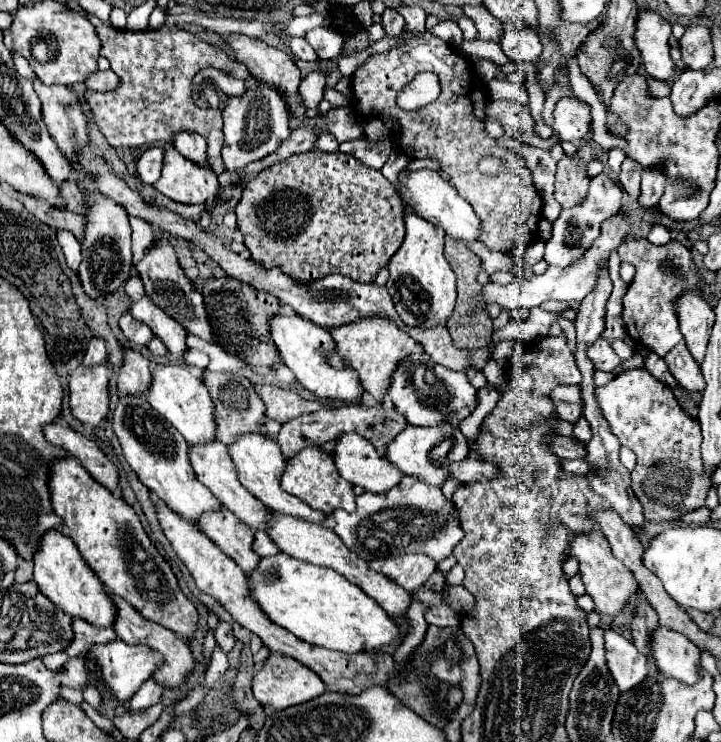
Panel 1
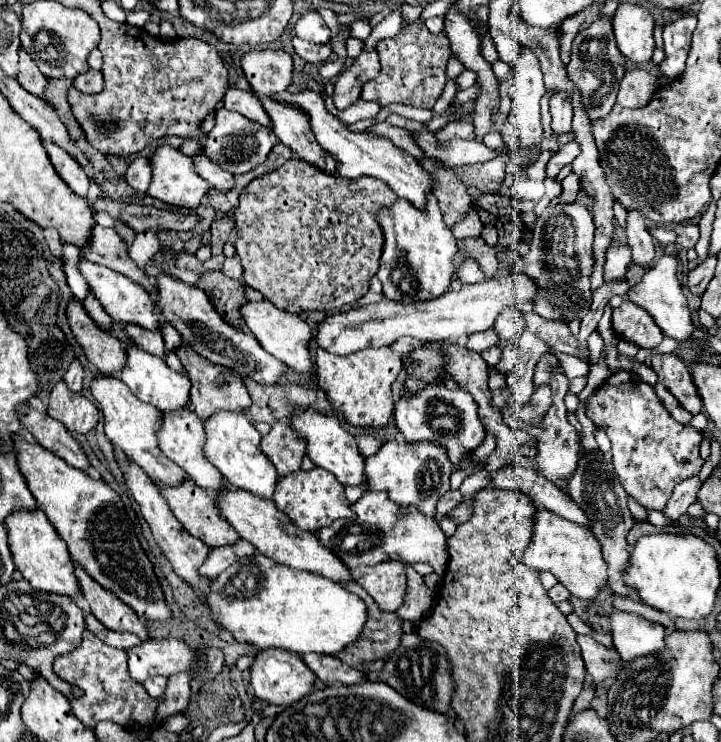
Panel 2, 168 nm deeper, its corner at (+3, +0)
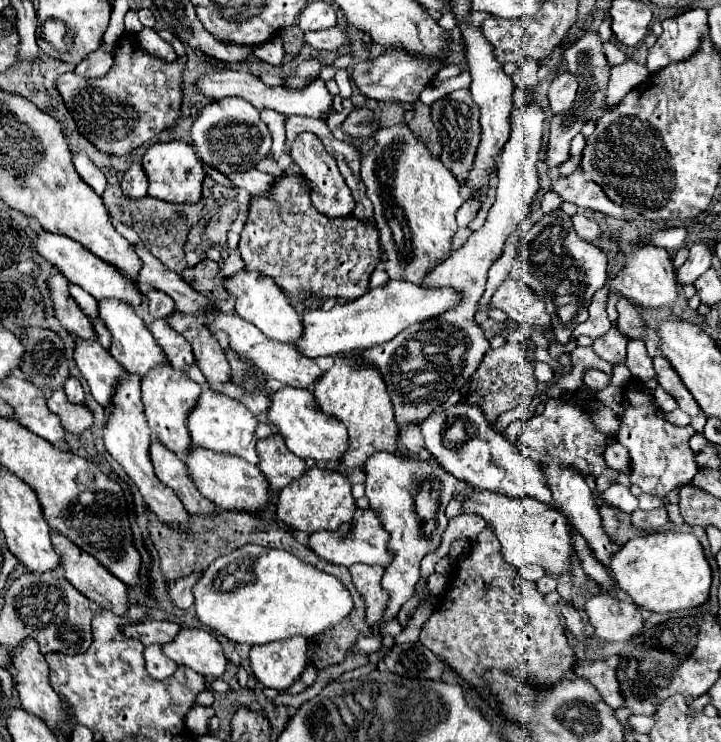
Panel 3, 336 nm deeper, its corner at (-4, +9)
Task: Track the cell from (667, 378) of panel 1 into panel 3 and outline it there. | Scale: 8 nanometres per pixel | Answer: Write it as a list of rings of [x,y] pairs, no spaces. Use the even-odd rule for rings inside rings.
[[[641,339],[628,340],[628,356],[626,366],[630,368],[632,376],[640,382],[648,382],[650,378],[656,378],[652,358],[646,352],[646,344]]]

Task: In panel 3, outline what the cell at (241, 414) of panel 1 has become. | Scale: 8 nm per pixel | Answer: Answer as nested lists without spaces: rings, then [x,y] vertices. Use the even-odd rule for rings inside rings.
[[[172,314],[168,324],[190,342],[196,364],[212,388],[232,382],[232,376],[230,376],[232,372],[230,372],[226,352],[220,348],[212,332],[202,322],[198,322],[196,316]]]

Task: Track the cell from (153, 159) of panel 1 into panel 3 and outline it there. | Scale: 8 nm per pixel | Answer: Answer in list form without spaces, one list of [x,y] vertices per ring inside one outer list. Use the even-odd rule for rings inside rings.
[[[134,162],[126,170],[126,174],[122,178],[122,190],[130,198],[142,198],[142,196],[146,196],[148,176],[146,176],[146,172],[144,172],[144,168],[142,168],[140,162]]]

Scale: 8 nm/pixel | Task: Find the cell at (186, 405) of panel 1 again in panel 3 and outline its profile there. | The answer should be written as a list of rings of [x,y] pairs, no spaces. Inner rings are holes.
[[[100,300],[98,306],[100,306],[100,318],[104,320],[106,328],[112,332],[110,352],[128,372],[134,372],[134,374],[138,374],[142,378],[142,376],[146,376],[154,368],[170,366],[166,354],[156,344],[154,336],[150,334],[146,324],[136,316],[136,312],[134,312],[134,308],[130,304],[120,302],[120,300]]]

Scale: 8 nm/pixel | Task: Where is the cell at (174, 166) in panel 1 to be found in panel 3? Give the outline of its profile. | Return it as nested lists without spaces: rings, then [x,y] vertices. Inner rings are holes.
[[[182,140],[156,142],[146,150],[142,158],[142,166],[150,180],[148,186],[150,196],[166,202],[176,202],[176,204],[196,204],[202,198],[204,170],[202,170],[202,162],[196,158],[196,152],[190,144]]]

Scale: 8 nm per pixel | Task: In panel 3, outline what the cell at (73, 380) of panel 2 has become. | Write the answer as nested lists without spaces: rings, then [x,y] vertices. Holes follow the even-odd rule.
[[[70,376],[70,378],[66,380],[64,390],[66,390],[66,394],[68,394],[68,400],[70,400],[70,402],[74,402],[74,404],[84,402],[84,388],[82,388],[82,382],[80,382],[80,380],[76,380],[74,376]]]

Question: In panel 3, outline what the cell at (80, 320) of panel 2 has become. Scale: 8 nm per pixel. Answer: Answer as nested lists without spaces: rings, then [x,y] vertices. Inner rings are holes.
[[[56,274],[48,282],[48,286],[50,286],[56,318],[60,320],[60,324],[76,338],[96,340],[96,332],[94,332],[92,320],[82,312],[82,308],[74,302],[74,298],[68,292],[68,280],[62,274]]]

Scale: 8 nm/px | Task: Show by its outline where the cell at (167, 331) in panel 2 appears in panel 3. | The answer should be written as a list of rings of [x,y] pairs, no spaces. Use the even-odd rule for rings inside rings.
[[[158,290],[148,292],[148,308],[150,308],[152,318],[162,318],[162,320],[168,320],[176,310],[174,300],[170,300],[170,296],[166,296]]]

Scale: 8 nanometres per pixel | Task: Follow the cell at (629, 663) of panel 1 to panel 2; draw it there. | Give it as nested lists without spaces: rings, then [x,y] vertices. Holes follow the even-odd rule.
[[[577,635],[575,641],[581,647],[581,657],[585,661],[585,669],[593,677],[595,683],[613,681],[613,677],[617,677],[619,655],[615,649],[603,647],[591,635]]]

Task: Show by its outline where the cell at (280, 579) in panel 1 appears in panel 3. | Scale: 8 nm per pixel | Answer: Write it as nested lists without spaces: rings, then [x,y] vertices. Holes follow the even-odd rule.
[[[246,544],[214,560],[194,586],[196,616],[232,642],[268,644],[292,636],[314,638],[350,616],[352,594],[342,582],[282,550]]]

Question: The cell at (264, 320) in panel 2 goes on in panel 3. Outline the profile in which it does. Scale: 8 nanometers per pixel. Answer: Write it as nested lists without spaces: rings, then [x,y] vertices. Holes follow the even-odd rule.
[[[242,270],[236,276],[230,276],[226,280],[226,290],[236,298],[236,314],[244,320],[252,322],[258,330],[262,330],[270,340],[294,344],[298,338],[302,338],[302,318],[286,298],[284,290],[270,278],[262,276],[260,272],[248,272]]]

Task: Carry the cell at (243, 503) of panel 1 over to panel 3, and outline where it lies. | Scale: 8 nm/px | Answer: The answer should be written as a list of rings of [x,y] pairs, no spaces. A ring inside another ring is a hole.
[[[170,366],[148,372],[148,376],[142,378],[142,402],[144,402],[144,412],[146,412],[146,418],[148,418],[148,426],[150,426],[152,434],[156,434],[158,440],[168,450],[178,454],[180,458],[184,458],[188,454],[188,450],[192,448],[192,438],[188,434],[188,424],[186,422],[188,422],[188,414],[194,410],[200,394],[202,394],[200,384],[192,382],[182,372],[178,372]]]

